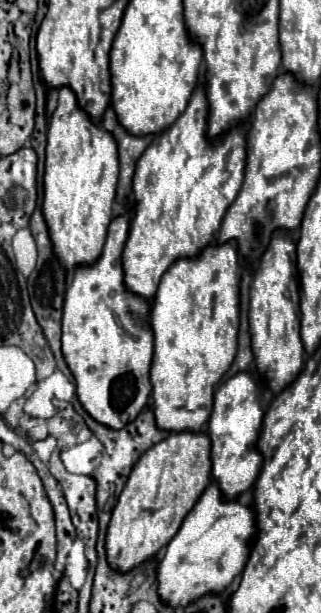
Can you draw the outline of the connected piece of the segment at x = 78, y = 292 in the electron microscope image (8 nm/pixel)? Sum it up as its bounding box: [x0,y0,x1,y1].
[62,213,152,429]

